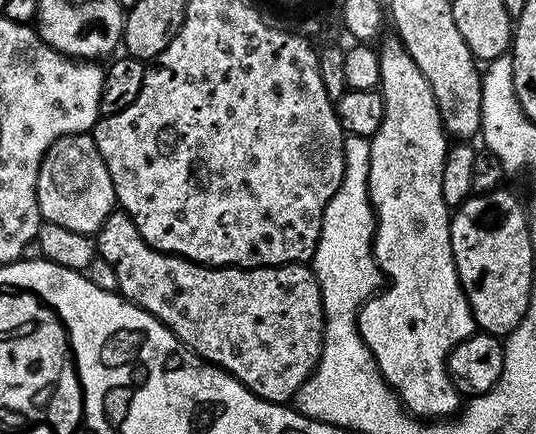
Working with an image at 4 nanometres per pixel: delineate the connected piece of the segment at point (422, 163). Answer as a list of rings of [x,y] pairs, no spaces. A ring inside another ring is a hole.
[[[388,36],[377,48],[381,62],[378,91],[383,94],[385,118],[381,118],[381,126],[377,126],[374,136],[370,137],[367,179],[367,196],[375,212],[375,261],[379,263],[385,283],[361,305],[357,323],[380,374],[399,396],[404,408],[420,418],[450,418],[460,411],[461,394],[449,378],[447,359],[460,342],[475,335],[477,325],[453,262],[453,212],[447,207],[445,194],[441,194],[441,170],[445,170],[449,137],[443,130],[441,114],[433,90],[429,90],[429,82],[425,82],[425,74],[417,70],[417,62],[413,62],[398,36]]]

